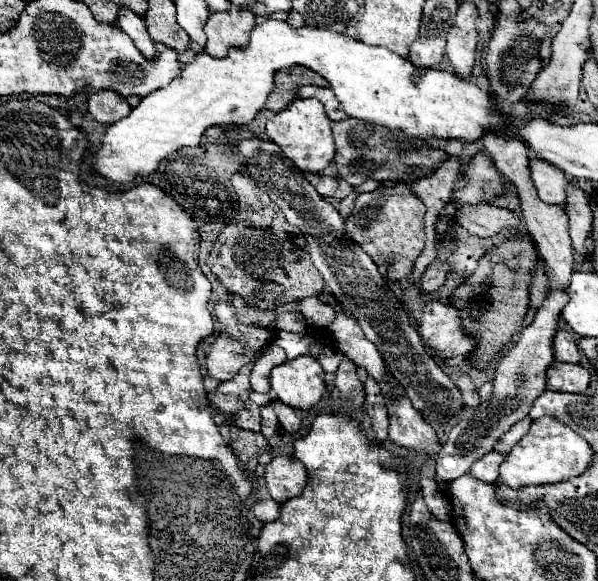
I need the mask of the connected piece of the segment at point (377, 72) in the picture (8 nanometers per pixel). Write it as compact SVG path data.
M268 19L262 25L256 25L250 37L250 45L246 49L230 49L228 57L216 59L206 53L198 53L198 57L184 65L182 75L172 79L168 87L156 89L150 95L142 97L140 103L130 111L128 117L120 119L116 125L110 125L102 147L92 159L92 165L96 171L100 171L104 177L112 181L132 181L138 175L150 175L156 171L158 163L166 159L174 149L178 147L194 147L200 143L202 133L212 125L226 125L236 123L244 125L254 119L254 115L264 107L268 93L274 85L274 71L282 67L292 65L304 65L322 75L332 91L336 93L338 101L342 103L342 109L348 117L362 119L366 123L384 127L392 133L402 133L406 137L418 137L418 139L464 139L464 141L476 141L482 133L496 129L496 131L508 131L504 125L504 119L498 111L492 109L488 101L488 93L482 91L476 83L470 79L456 77L450 71L442 69L418 69L408 59L402 59L394 51L386 47L374 47L366 45L358 39L328 31L328 29L316 29L316 27L300 27L294 29L284 21Z

